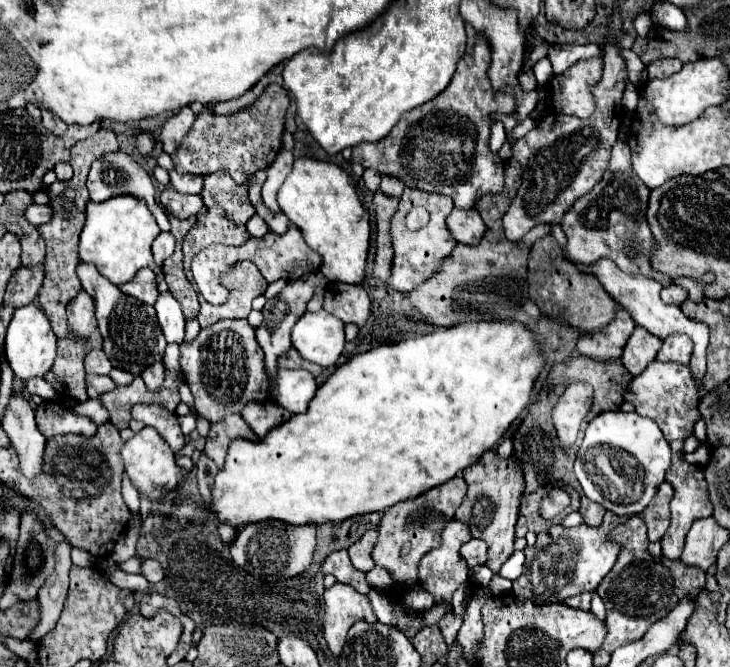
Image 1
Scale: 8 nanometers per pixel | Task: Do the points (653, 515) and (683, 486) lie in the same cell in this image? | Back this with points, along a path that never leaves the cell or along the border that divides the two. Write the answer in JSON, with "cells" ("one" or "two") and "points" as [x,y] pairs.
{"cells":"two","points":[[660,541],[670,525],[671,512],[669,505],[672,501],[672,498],[674,497],[674,487],[669,482],[665,481]]}

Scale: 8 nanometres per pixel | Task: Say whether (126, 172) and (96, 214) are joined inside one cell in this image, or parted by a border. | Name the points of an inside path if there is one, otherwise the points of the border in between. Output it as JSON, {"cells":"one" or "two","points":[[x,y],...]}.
{"cells":"two","points":[[89,201],[100,203],[105,202],[108,198],[122,197],[123,195],[141,198],[143,201],[146,201],[161,231]]}

